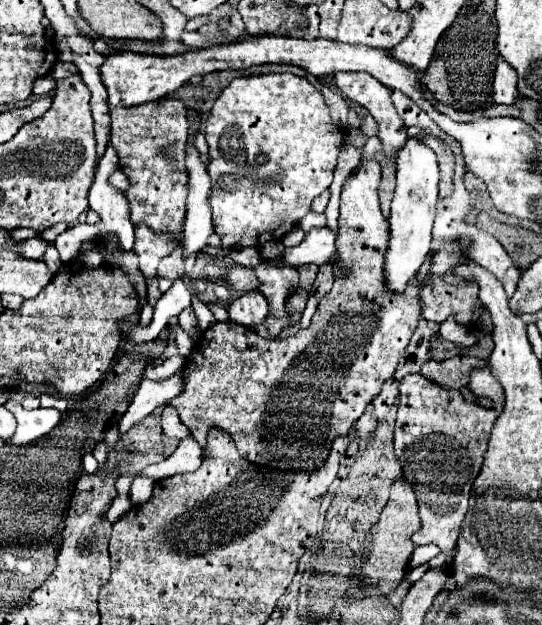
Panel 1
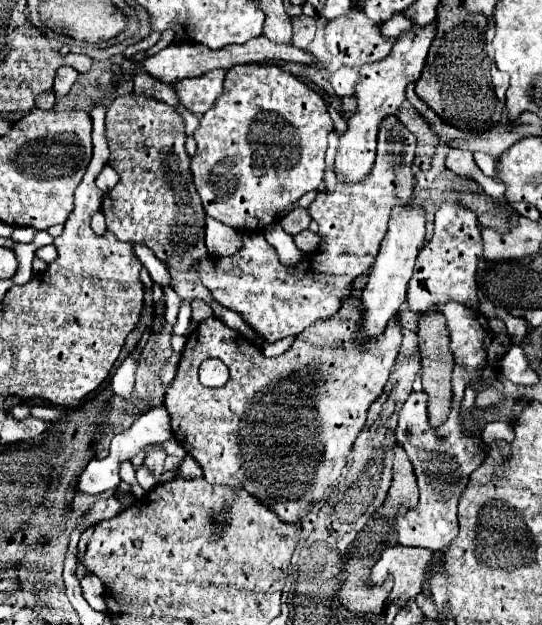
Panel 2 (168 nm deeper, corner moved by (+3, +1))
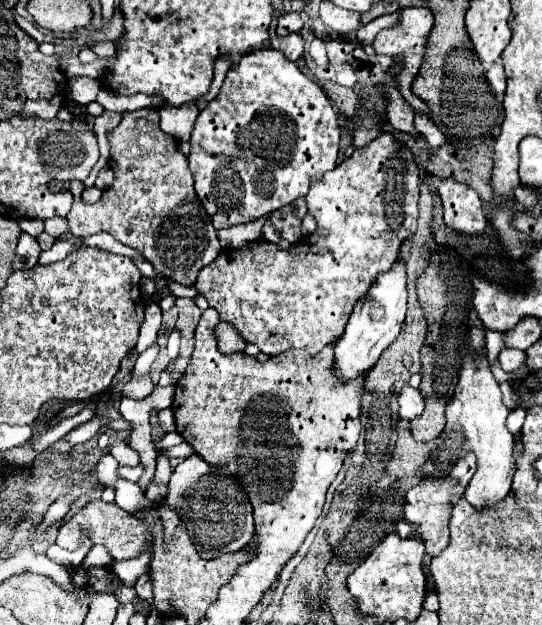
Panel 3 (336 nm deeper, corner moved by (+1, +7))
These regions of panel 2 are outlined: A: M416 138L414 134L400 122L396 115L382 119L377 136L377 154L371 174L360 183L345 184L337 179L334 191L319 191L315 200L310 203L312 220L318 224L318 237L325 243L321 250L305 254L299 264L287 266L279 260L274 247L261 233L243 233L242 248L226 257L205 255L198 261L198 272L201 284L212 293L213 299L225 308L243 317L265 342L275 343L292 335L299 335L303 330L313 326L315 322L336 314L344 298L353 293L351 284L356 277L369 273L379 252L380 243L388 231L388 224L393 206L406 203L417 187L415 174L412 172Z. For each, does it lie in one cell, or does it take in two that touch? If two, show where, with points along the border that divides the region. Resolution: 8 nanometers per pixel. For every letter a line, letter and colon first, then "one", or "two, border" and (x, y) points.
A: one

